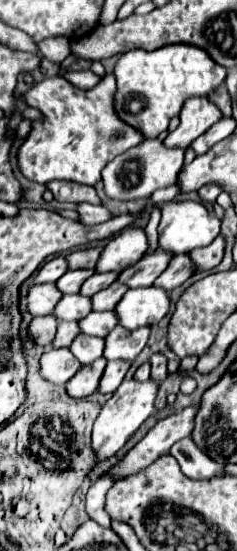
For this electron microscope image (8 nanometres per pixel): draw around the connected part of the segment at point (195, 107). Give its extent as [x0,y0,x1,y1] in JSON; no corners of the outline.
[165,99,221,149]

